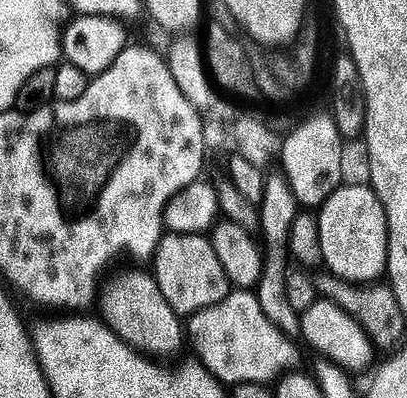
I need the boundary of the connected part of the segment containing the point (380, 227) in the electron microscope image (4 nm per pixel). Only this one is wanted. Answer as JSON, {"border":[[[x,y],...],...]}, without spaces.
{"border":[[[368,184],[349,185],[337,189],[320,206],[324,268],[335,277],[355,285],[377,283],[386,276],[389,267],[389,224],[381,200]]]}

